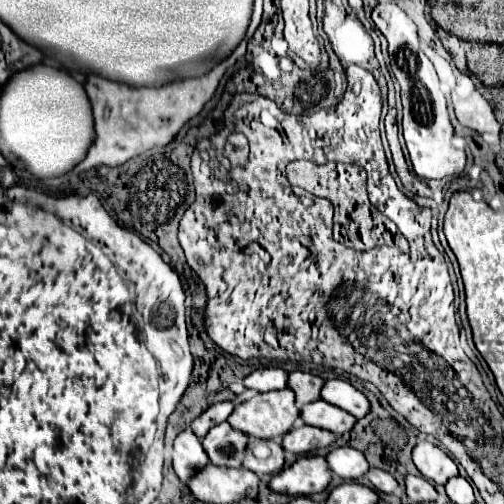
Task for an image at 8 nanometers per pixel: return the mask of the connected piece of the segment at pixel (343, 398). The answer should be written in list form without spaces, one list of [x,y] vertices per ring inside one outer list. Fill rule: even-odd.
[[[327,380],[321,388],[321,400],[353,414],[355,418],[369,412],[369,400],[345,380]]]

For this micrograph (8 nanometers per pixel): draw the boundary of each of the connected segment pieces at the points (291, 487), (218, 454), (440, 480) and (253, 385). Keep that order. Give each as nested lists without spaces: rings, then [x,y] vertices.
[[[299,456],[291,466],[283,468],[269,480],[273,492],[283,492],[289,496],[307,496],[323,492],[331,482],[329,466],[323,456]]]
[[[221,422],[207,432],[207,436],[201,440],[201,444],[203,444],[203,450],[207,452],[211,464],[239,468],[243,464],[247,436],[243,432],[229,428],[227,422]]]
[[[417,442],[417,446],[413,448],[413,462],[423,478],[435,484],[445,484],[451,476],[459,474],[453,458],[431,442]]]
[[[257,368],[249,376],[245,376],[243,386],[257,392],[281,390],[287,386],[287,372],[281,368]]]

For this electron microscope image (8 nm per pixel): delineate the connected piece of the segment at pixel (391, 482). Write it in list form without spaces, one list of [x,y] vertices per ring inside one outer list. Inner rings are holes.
[[[369,468],[365,476],[367,476],[367,478],[369,478],[369,482],[373,484],[373,488],[375,488],[375,490],[379,490],[379,492],[393,494],[393,492],[397,490],[397,482],[395,482],[395,478],[393,478],[391,474],[387,474],[385,470]]]

